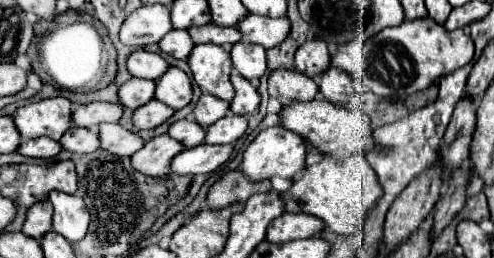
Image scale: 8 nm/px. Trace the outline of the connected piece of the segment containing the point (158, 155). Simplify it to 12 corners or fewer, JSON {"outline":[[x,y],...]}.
{"outline":[[169,135],[145,141],[131,163],[151,177],[169,175],[183,145]]}

